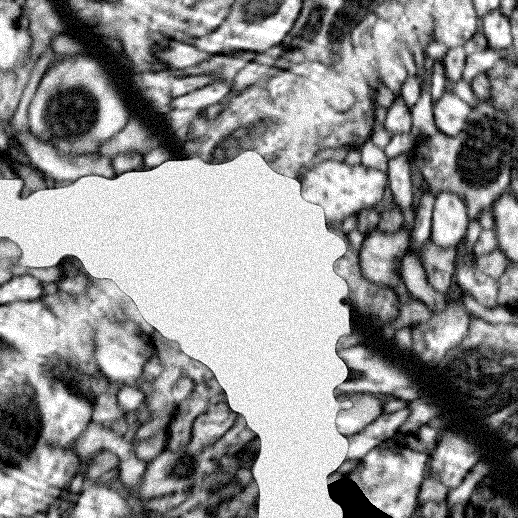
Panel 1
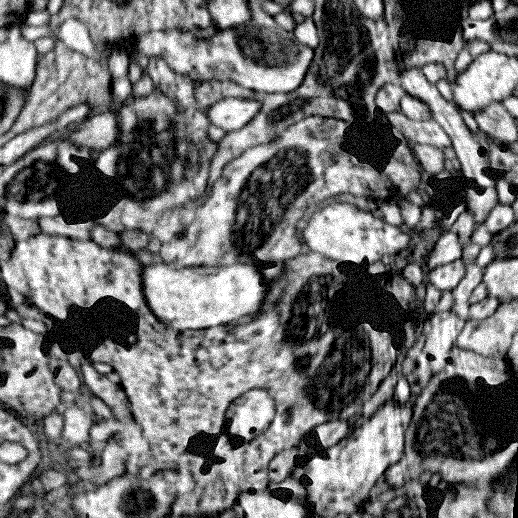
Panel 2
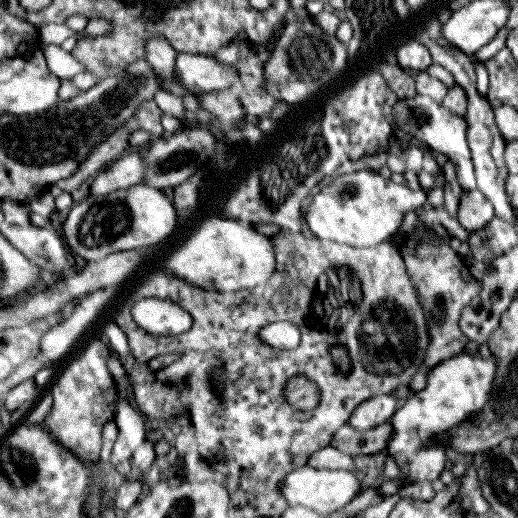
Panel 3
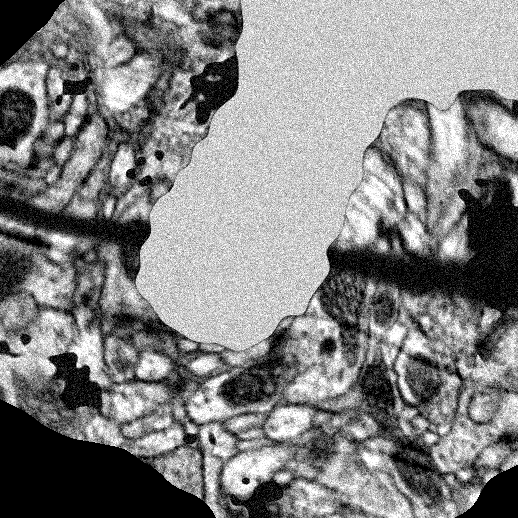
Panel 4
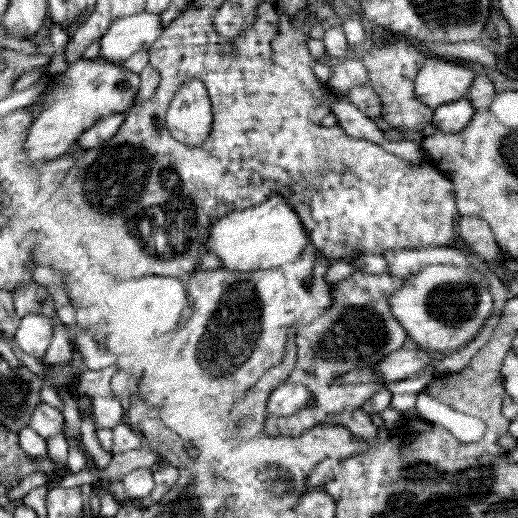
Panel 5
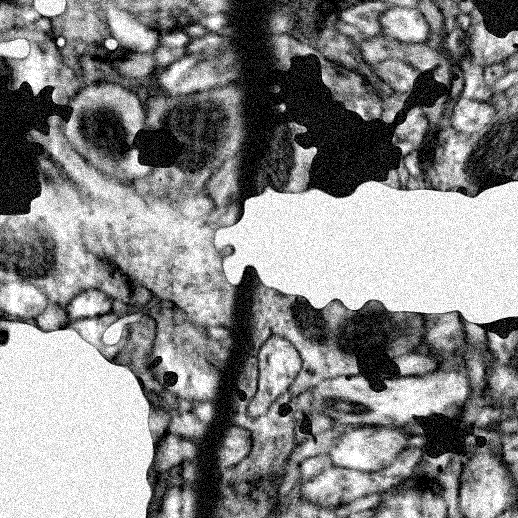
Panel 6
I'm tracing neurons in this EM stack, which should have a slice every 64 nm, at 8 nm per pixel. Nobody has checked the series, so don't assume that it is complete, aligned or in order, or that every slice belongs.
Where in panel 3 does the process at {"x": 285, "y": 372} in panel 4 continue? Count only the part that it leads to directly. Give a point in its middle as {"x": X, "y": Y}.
{"x": 432, "y": 125}

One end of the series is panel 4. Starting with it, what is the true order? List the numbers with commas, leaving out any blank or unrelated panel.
4, 3, 2, 5, 1, 6

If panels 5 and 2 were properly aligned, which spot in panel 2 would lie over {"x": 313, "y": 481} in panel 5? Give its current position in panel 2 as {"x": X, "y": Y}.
{"x": 221, "y": 28}

